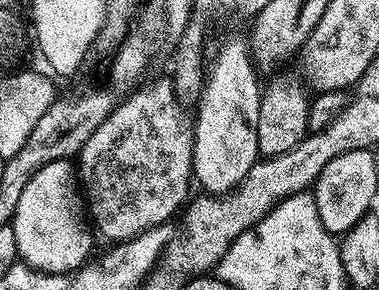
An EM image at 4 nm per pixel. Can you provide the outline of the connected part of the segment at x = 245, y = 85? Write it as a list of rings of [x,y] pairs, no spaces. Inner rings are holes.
[[[229,44],[225,49],[222,50],[221,53],[218,54],[217,61],[215,61],[214,64],[212,61],[211,67],[207,72],[205,86],[201,91],[197,104],[197,106],[199,106],[197,110],[197,125],[192,125],[191,128],[191,135],[193,137],[193,176],[195,177],[196,183],[198,180],[198,182],[205,187],[202,189],[204,189],[206,193],[215,196],[224,196],[233,192],[234,189],[240,187],[243,180],[247,178],[247,174],[251,170],[251,166],[255,166],[259,159],[259,153],[255,147],[255,126],[259,122],[259,106],[261,105],[261,93],[263,88],[262,85],[257,85],[257,76],[259,77],[259,72],[251,59],[250,53],[246,51],[242,45],[241,48],[237,44]]]

